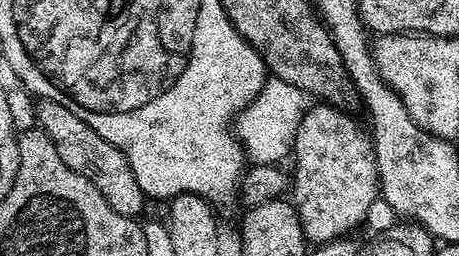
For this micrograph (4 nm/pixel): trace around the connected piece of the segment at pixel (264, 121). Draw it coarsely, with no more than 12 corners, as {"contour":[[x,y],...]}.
{"contour":[[266,80],[235,118],[246,158],[292,154],[303,112],[295,87]]}

